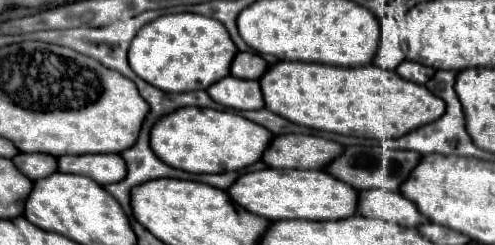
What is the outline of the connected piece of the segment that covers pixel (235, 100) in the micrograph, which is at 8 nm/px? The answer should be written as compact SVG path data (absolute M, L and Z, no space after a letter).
M229 75L229 77L213 83L213 87L209 87L207 93L219 105L231 107L237 111L251 111L251 109L263 109L265 107L259 81L233 79Z

